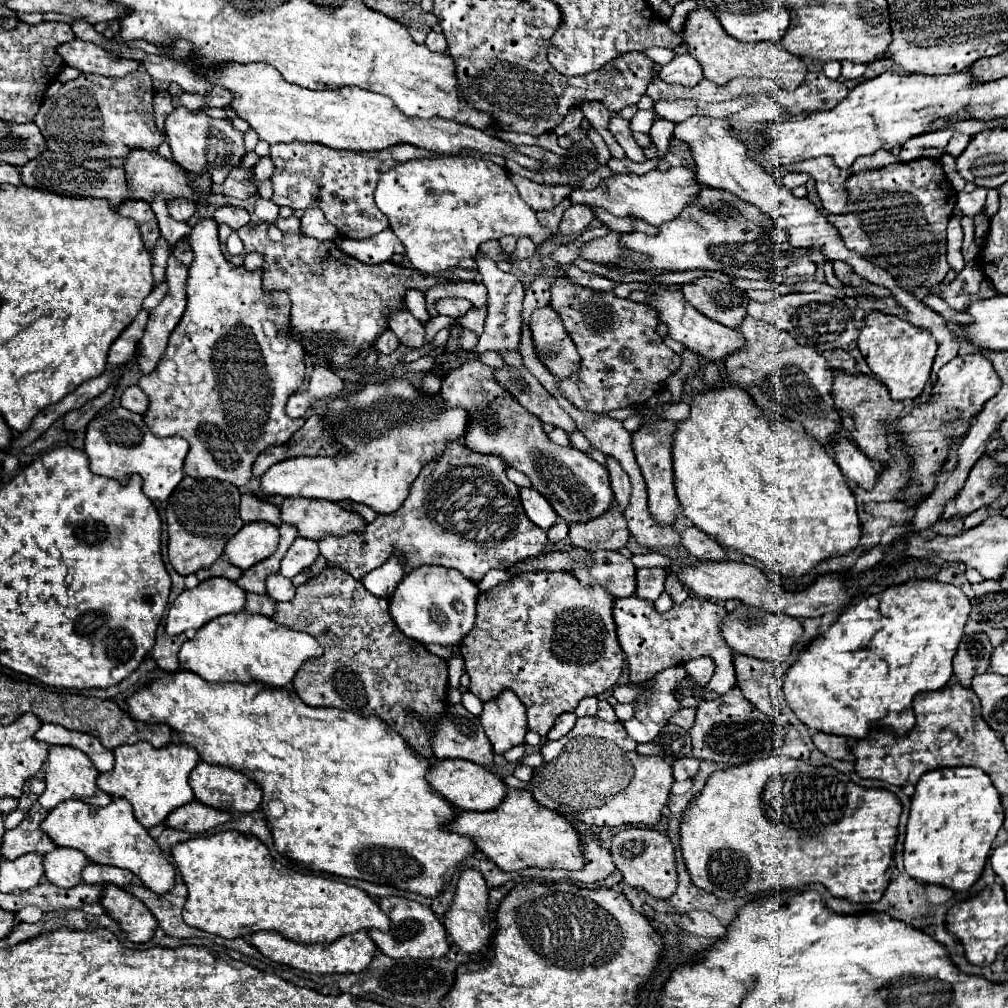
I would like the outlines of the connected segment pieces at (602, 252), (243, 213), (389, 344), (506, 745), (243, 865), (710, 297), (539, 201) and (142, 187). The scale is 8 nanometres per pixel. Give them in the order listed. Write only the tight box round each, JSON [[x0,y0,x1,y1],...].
[[581,232,621,264],[213,206,251,230],[375,328,399,354],[479,690,525,754],[171,830,391,944],[683,276,749,328],[509,174,571,212],[123,150,211,202]]

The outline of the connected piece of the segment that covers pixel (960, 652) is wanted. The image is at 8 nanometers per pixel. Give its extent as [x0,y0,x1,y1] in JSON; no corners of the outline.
[953,632,993,688]

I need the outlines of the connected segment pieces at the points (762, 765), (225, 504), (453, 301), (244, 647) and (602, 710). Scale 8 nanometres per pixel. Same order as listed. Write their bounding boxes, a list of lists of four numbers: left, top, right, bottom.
[[681,756,901,902],[167,476,243,576],[435,298,473,318],[179,614,321,686],[597,700,617,722]]

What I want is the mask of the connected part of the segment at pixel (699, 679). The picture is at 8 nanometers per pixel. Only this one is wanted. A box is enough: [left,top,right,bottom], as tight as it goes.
[685,658,715,686]

